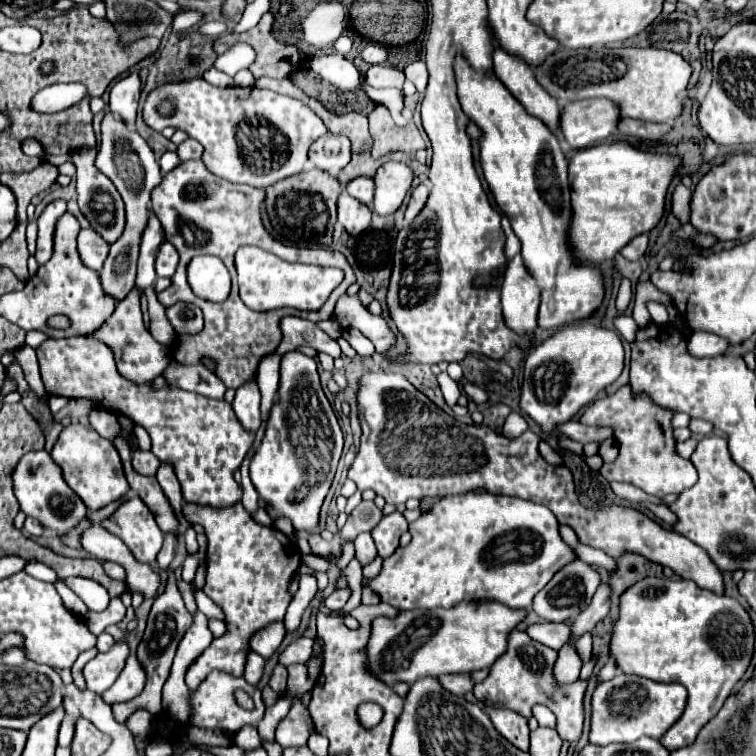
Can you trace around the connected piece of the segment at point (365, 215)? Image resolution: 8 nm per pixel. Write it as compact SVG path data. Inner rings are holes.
M347 193L339 195L337 211L339 211L339 223L347 229L349 235L363 233L369 227L369 223L371 223L371 211L369 211L369 207L359 205L359 201L355 201L353 197L349 197Z

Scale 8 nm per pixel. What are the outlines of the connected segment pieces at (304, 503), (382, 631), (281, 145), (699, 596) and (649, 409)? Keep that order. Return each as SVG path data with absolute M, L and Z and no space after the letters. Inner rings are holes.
M299 351L283 355L277 393L279 405L271 407L263 443L251 459L251 481L273 513L289 517L295 531L309 532L319 525L319 511L343 451L343 435L331 403L321 389L315 359Z
M463 601L451 609L411 609L399 611L395 617L375 617L371 635L363 649L367 657L367 671L383 681L387 687L403 681L413 685L423 677L441 677L449 673L471 673L491 667L507 645L507 633L525 617L523 609L509 609L497 601Z
M201 77L155 87L145 99L143 121L155 131L163 131L165 127L185 131L205 147L201 159L213 175L259 189L301 173L309 145L327 133L323 121L297 99L259 87L215 87ZM167 97L175 99L177 109L173 117L163 119L157 113L157 105Z
M645 577L635 585L627 587L619 597L619 617L613 623L609 653L617 663L617 669L629 675L645 677L659 683L681 683L689 691L687 711L663 737L661 745L675 751L679 747L691 745L697 739L699 731L719 713L725 697L731 693L733 685L743 677L751 655L753 655L753 625L747 611L727 595L715 595L697 587L693 581L673 581Z
M623 385L621 389L617 389L613 395L603 397L603 399L595 399L579 417L579 423L583 425L593 425L593 427L611 427L613 429L613 439L619 443L619 457L613 463L605 463L601 467L601 475L607 477L607 481L625 481L631 483L639 489L643 489L649 495L655 497L663 497L663 495L679 495L683 489L693 487L697 481L697 469L695 465L681 457L677 453L677 443L673 437L673 423L671 419L675 417L675 411L665 409L661 405L655 405L655 401L651 397L647 397L647 393L639 393L635 395L631 385Z

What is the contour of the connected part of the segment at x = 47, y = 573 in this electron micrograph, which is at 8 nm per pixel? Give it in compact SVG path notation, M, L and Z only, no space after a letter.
M29 561L29 563L25 565L25 569L23 569L23 571L27 571L31 577L41 579L41 581L44 582L54 583L55 579L57 579L57 575L55 575L55 573L51 573L51 569L49 569L47 565L39 563L39 561Z

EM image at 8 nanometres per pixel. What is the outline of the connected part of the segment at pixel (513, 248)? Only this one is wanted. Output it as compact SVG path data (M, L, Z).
M503 219L503 231L505 231L505 235L507 235L505 253L507 253L507 259L511 259L513 255L517 255L517 253L521 251L521 243L519 243L517 235L513 233L513 229L511 229L511 225L509 225L509 221L507 221L507 219Z

